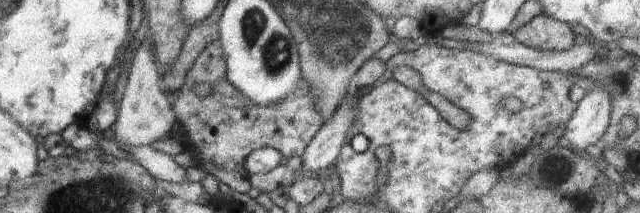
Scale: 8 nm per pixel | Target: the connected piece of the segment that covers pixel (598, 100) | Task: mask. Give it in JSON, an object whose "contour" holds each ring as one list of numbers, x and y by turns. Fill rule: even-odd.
{"contour":[[593,86,581,99,568,119,564,129,563,144,580,153,585,153,588,145,599,144,610,124,612,114,612,95,603,86]]}

